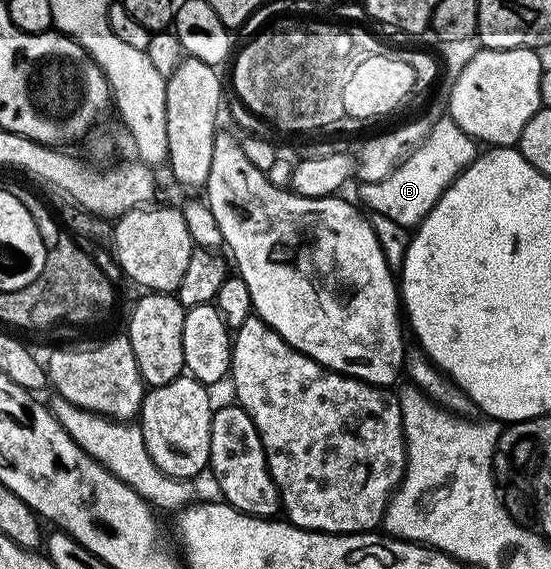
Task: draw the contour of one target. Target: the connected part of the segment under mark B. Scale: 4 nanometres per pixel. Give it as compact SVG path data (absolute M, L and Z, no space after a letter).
M448 115L439 116L434 120L427 139L409 156L387 179L379 179L379 183L364 183L361 188L360 204L370 214L378 213L393 219L395 223L406 227L416 227L428 215L431 207L439 203L443 191L453 184L453 180L462 173L474 157L478 156L479 145L473 138L468 137Z

